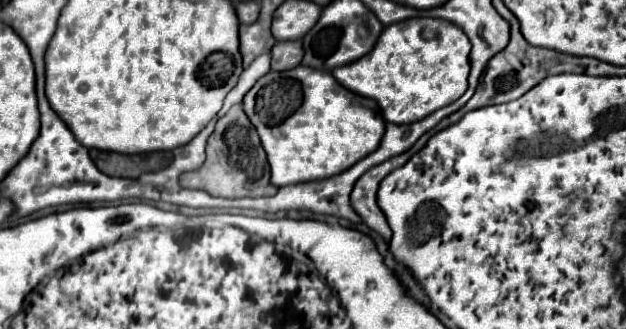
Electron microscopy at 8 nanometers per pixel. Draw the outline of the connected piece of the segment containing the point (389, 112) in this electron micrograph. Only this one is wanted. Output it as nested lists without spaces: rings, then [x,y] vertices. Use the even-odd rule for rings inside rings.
[[[415,17],[401,23],[393,23],[385,27],[375,43],[375,47],[361,59],[333,69],[333,77],[349,91],[357,95],[365,95],[379,103],[381,115],[389,123],[415,123],[429,113],[457,101],[467,89],[469,77],[469,51],[471,43],[467,35],[451,21],[445,19],[429,19],[429,17]]]

